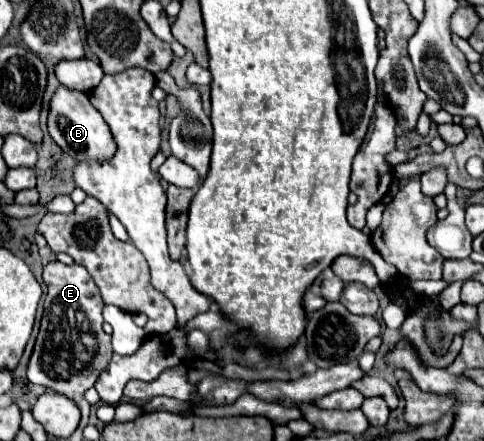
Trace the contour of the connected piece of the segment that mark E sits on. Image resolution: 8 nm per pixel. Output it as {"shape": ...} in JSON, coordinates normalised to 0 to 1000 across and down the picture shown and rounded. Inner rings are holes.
{"shape":[[[120,590],[103,594],[91,603],[91,644],[99,653],[91,680],[95,703],[83,726],[83,753],[62,807],[54,857],[66,871],[83,871],[165,912],[174,889],[198,871],[231,812],[227,762],[211,748],[215,685],[207,685],[198,644],[186,635],[174,603],[136,603]]]}

